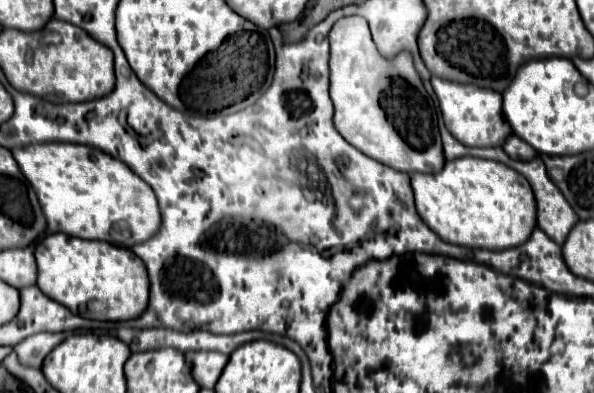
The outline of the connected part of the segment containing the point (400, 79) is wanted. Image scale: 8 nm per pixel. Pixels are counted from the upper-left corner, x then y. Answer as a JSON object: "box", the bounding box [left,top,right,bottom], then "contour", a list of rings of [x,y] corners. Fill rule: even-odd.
{"box":[331,16,443,172],"contour":[[[361,16],[339,18],[331,32],[331,100],[335,106],[333,124],[337,132],[369,158],[401,172],[429,172],[443,168],[443,146],[437,128],[437,112],[413,66],[409,52],[399,52],[387,60],[379,54],[369,34],[369,24]],[[367,56],[367,60],[357,58]]]}

